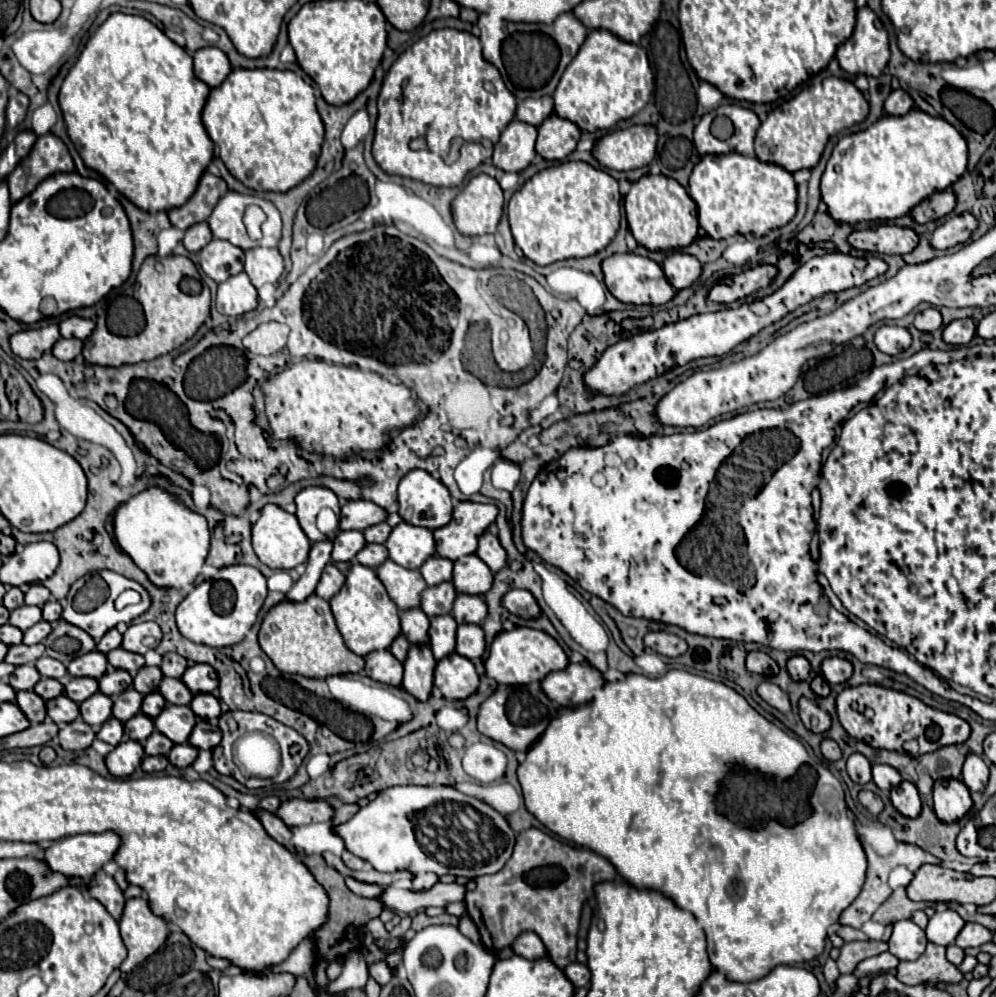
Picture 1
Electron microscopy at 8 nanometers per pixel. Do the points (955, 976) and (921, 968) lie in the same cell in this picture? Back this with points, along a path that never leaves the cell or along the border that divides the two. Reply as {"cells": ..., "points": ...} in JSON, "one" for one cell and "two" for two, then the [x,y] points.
{"cells":"one","points":[[938,968]]}

